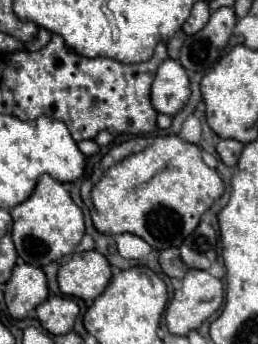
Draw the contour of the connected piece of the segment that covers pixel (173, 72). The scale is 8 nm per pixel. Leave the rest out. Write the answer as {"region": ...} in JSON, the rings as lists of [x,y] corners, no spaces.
{"region":[[[168,58],[160,64],[152,84],[152,106],[156,112],[174,116],[190,98],[188,74],[180,62]]]}

